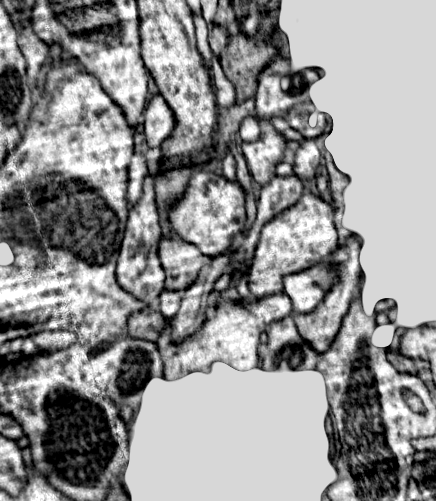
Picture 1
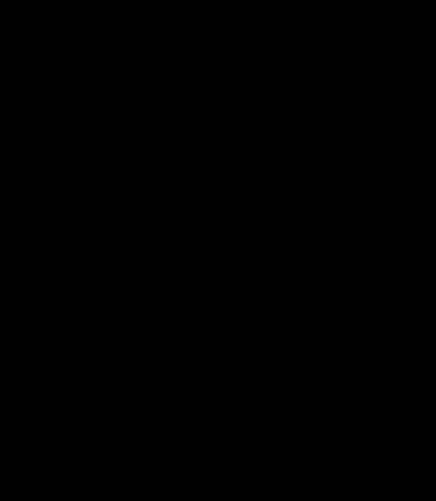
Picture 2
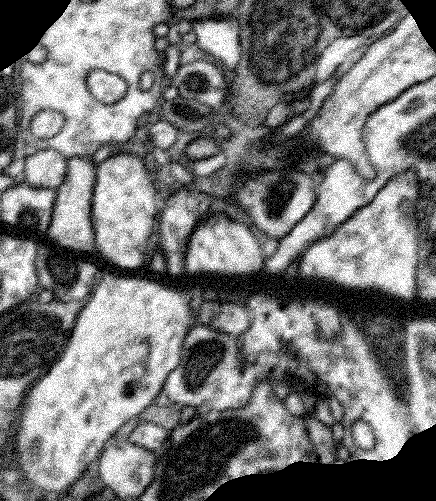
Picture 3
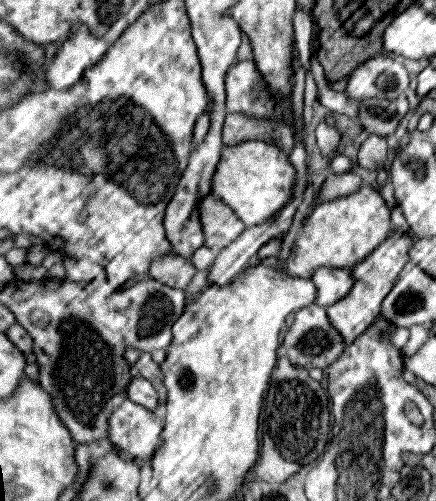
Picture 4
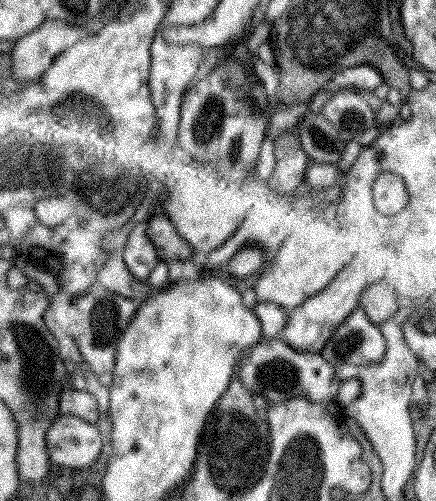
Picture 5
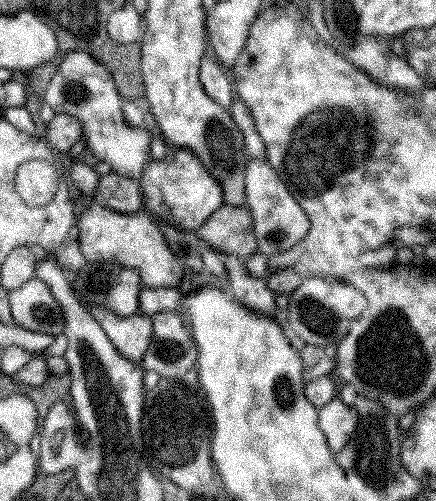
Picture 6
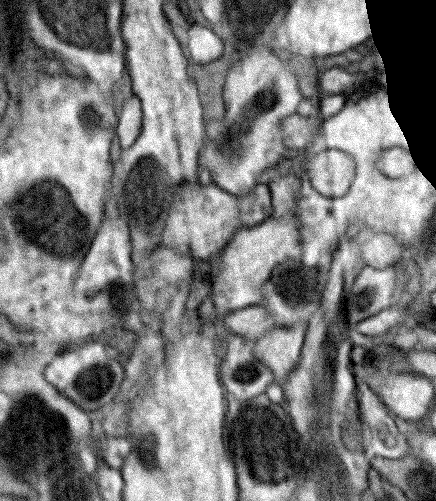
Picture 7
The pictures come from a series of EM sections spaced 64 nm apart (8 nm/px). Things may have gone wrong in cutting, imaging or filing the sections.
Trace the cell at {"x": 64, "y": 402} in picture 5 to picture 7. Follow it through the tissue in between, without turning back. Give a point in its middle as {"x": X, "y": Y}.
{"x": 116, "y": 450}

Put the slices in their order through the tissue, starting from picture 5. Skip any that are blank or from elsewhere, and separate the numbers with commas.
5, 3, 4, 1, 6, 7

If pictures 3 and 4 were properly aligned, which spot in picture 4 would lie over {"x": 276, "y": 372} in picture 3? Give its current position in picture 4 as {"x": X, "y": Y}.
{"x": 91, "y": 266}

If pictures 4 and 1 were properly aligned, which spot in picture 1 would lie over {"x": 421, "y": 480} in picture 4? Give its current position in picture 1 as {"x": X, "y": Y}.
{"x": 433, "y": 459}

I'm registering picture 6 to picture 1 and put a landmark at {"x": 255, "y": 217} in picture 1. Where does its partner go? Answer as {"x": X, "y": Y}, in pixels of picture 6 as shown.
{"x": 151, "y": 205}

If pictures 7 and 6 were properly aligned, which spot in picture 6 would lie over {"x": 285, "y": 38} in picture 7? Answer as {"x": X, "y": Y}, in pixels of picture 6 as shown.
{"x": 43, "y": 41}

